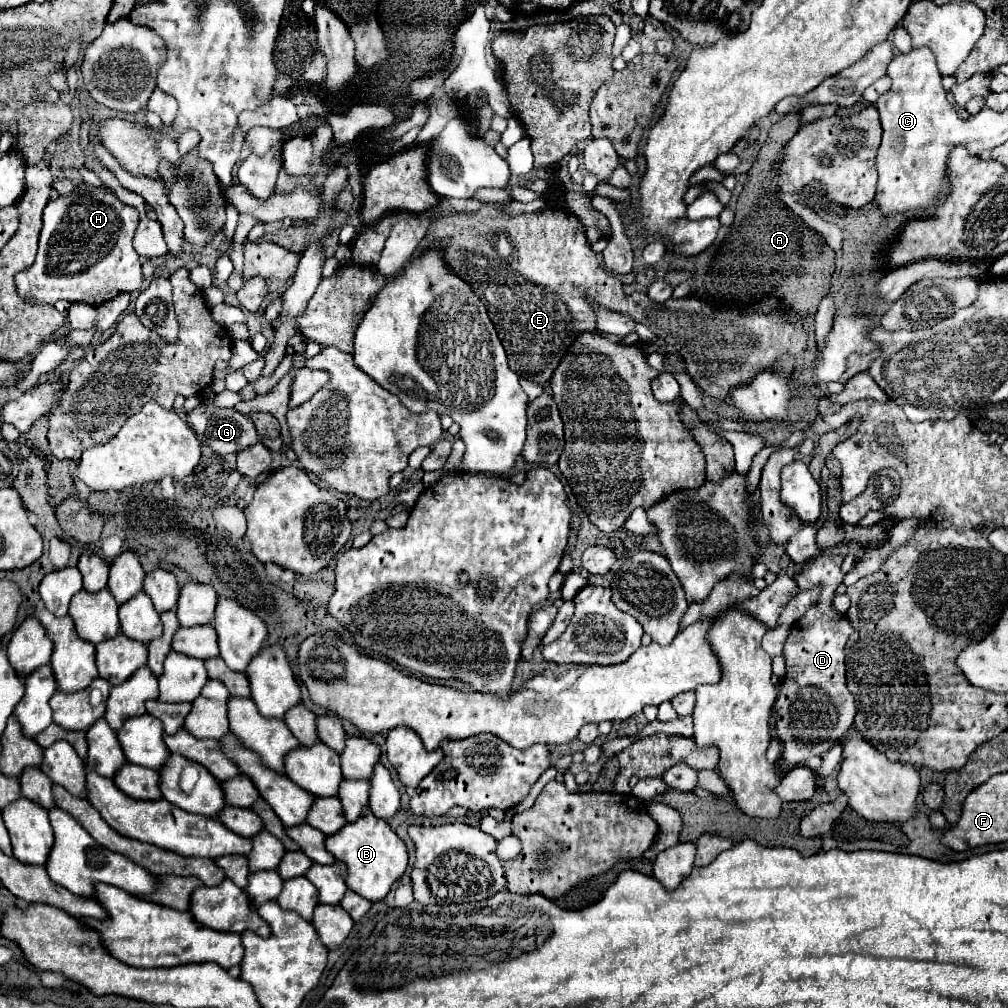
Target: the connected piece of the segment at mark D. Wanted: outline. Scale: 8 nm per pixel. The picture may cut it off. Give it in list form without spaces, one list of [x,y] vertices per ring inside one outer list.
[[[821,553],[807,561],[795,581],[799,589],[811,589],[821,583],[821,599],[813,605],[793,627],[785,641],[783,657],[787,673],[781,683],[779,697],[775,701],[775,733],[783,745],[783,755],[777,761],[779,773],[787,773],[793,767],[805,765],[813,755],[827,753],[841,737],[853,729],[855,697],[847,689],[845,681],[845,643],[851,635],[851,625],[845,615],[831,607],[837,585],[843,581],[841,555]]]

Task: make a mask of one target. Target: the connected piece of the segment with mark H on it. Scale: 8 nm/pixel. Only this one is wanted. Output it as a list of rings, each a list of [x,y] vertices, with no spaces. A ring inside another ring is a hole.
[[[79,183],[69,195],[59,195],[49,201],[43,211],[43,229],[39,237],[39,251],[33,267],[15,275],[17,291],[23,299],[35,303],[53,305],[59,299],[67,299],[71,303],[89,303],[101,305],[119,293],[131,293],[143,287],[141,261],[133,249],[133,233],[139,225],[139,209],[125,205],[117,199],[111,189],[93,187],[87,183]]]

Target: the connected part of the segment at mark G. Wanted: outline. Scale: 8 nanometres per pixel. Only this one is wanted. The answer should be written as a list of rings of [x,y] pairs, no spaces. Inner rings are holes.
[[[201,403],[187,413],[187,423],[193,427],[199,441],[207,443],[221,457],[259,443],[251,417],[235,409],[215,409]]]

